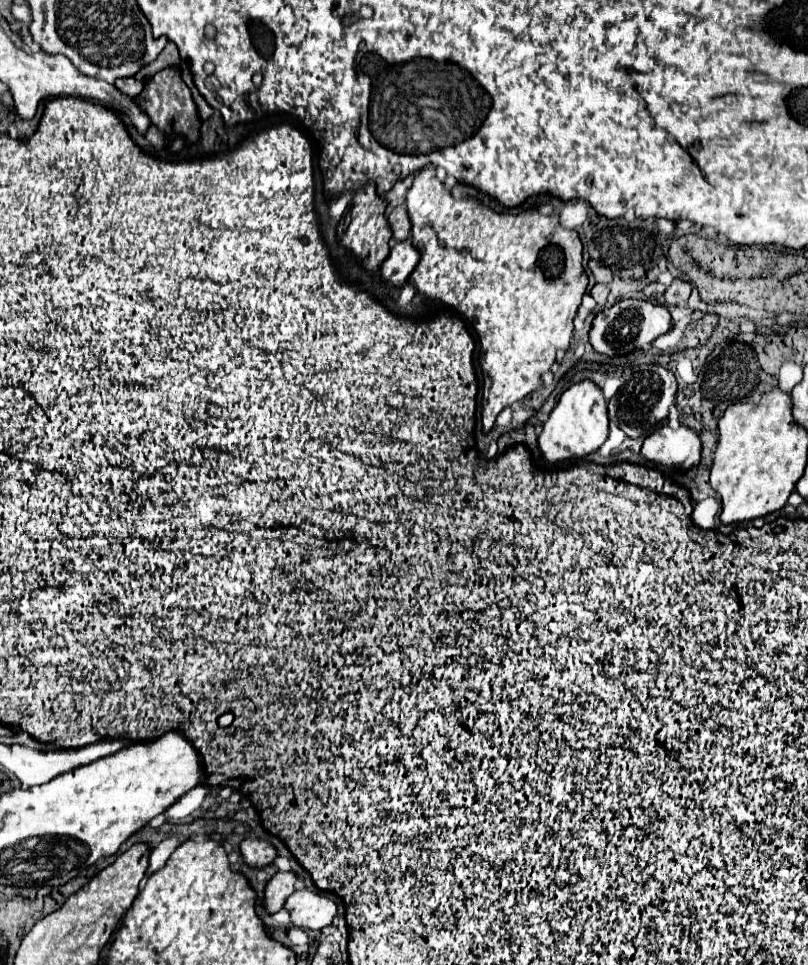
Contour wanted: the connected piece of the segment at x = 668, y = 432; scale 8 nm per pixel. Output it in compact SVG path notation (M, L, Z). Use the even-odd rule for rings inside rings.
M663 425L643 441L641 455L655 467L689 471L699 465L701 441L689 427L671 429Z

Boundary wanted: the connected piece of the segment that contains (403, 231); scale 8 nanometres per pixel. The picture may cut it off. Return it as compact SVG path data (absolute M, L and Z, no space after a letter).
M403 205L395 207L389 217L387 217L389 225L391 225L391 231L393 231L393 239L395 241L405 241L409 237L409 231L411 231L411 223L407 221L407 209L403 209Z

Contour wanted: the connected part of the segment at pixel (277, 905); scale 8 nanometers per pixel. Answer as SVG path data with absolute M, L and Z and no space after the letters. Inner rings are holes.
M293 871L275 873L275 877L267 883L265 889L265 909L269 913L279 911L285 905L287 897L295 891L295 883L297 883L297 875Z

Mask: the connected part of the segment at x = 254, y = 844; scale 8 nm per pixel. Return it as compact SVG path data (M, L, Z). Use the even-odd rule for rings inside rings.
M249 837L241 843L241 855L243 855L245 863L251 867L265 867L265 865L271 865L275 861L277 849L263 839Z

